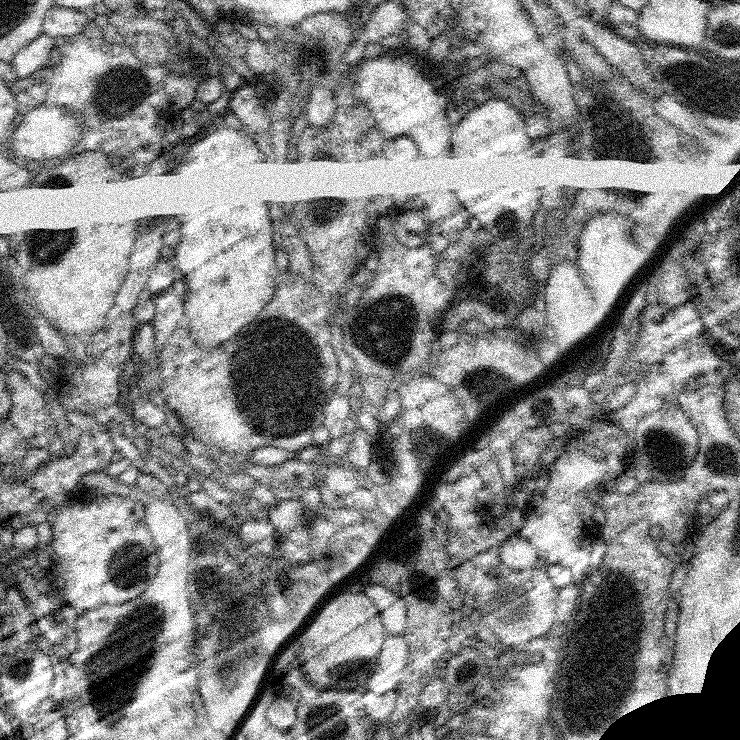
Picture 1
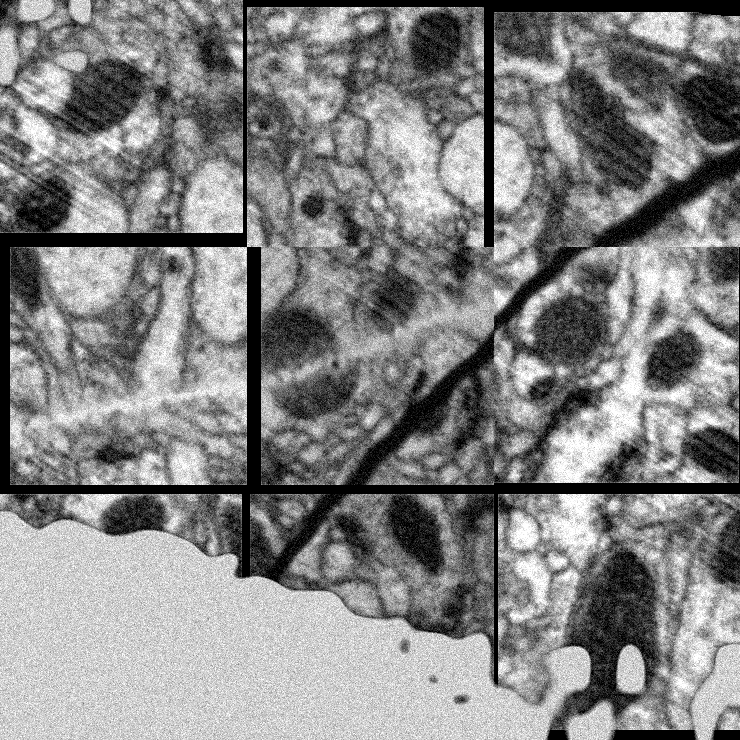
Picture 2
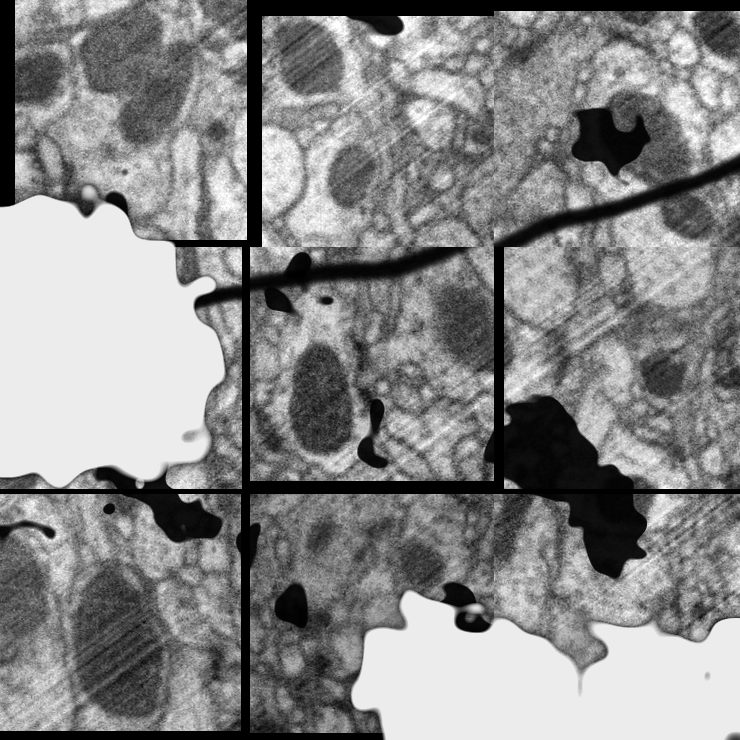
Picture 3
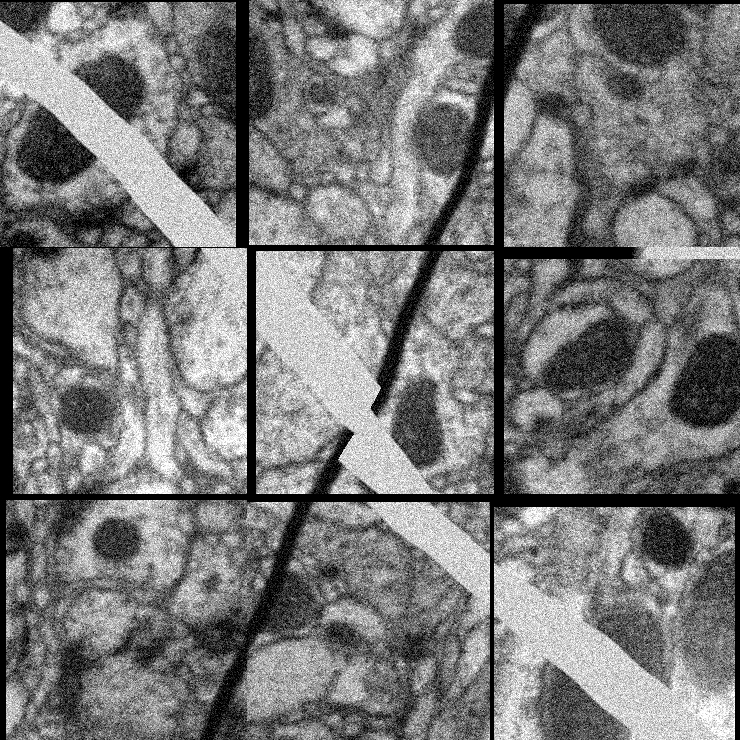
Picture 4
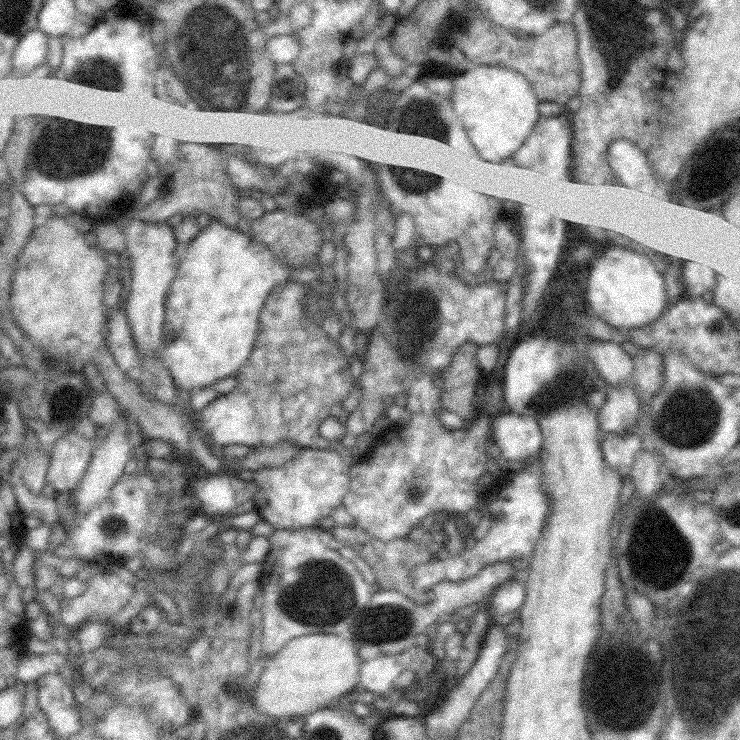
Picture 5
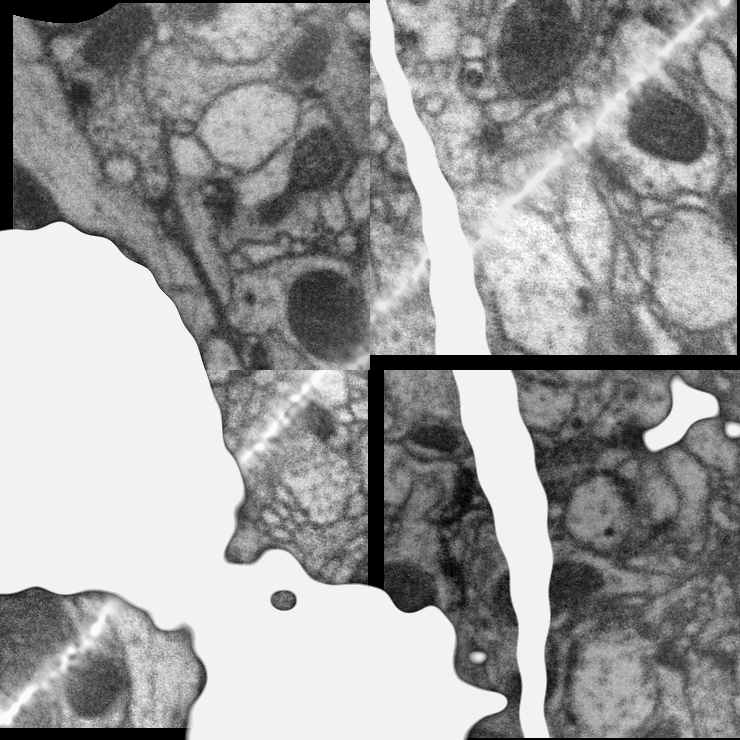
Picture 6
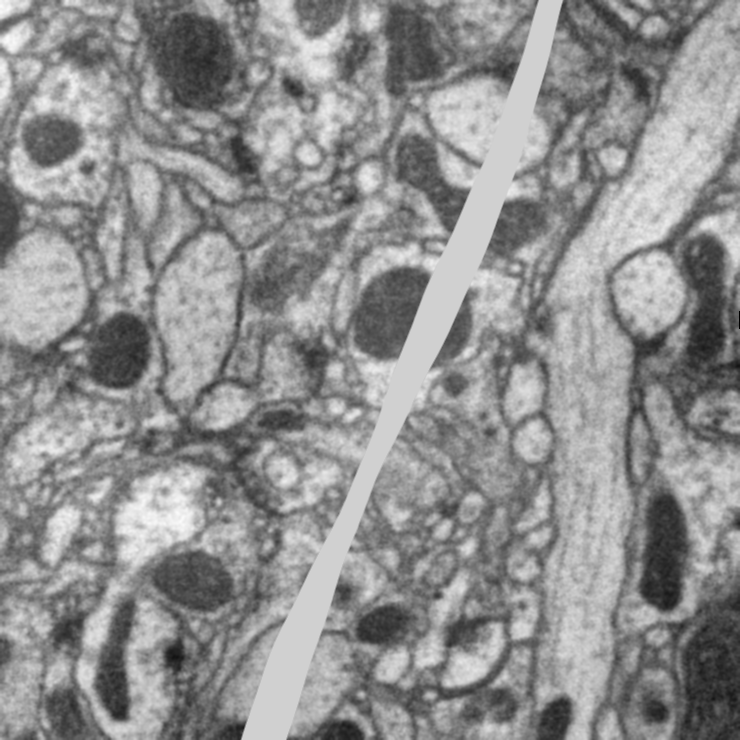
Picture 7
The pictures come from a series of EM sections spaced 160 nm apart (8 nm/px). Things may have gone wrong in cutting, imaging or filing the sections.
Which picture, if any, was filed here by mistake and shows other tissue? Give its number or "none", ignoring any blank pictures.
none

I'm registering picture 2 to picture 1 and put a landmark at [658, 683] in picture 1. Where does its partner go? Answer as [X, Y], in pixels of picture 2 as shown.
[663, 668]

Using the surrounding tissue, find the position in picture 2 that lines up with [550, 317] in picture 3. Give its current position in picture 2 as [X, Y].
[211, 348]

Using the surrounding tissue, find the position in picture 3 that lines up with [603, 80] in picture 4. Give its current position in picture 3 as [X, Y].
[166, 107]

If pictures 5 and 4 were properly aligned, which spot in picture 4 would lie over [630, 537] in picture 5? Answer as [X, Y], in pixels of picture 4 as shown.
[632, 522]

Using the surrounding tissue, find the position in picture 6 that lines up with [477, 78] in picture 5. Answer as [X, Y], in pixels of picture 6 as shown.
[269, 99]

